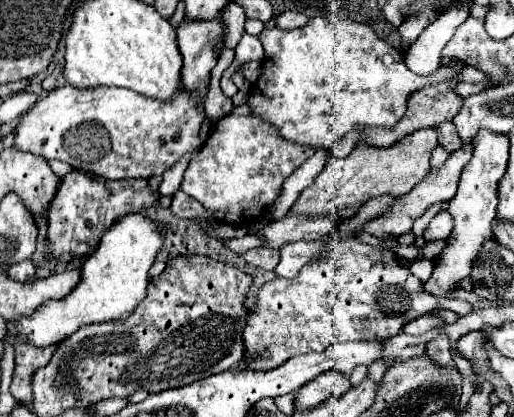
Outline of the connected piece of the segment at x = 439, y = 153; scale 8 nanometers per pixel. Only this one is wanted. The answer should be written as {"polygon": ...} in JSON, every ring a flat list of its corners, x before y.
{"polygon":[[438,144,432,151,430,165,432,165,432,167,438,167,438,165,442,165,448,157,450,157,450,151,448,151,448,149,444,149,444,147]]}

